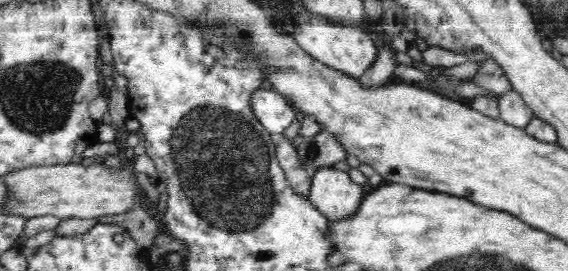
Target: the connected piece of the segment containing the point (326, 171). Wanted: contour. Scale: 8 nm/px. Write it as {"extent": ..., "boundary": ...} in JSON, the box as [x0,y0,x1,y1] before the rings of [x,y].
{"extent":[309,165,366,221],"boundary":[[[325,165],[313,173],[309,200],[319,208],[329,221],[352,214],[360,205],[366,188],[350,177],[350,172]]]}

